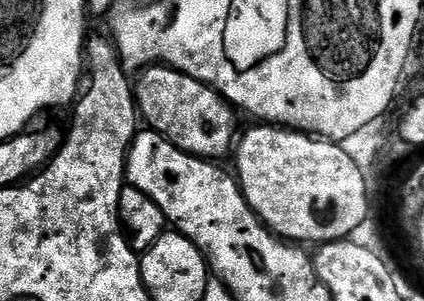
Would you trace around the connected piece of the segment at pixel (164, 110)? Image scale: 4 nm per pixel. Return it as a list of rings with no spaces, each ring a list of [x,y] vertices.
[[[150,66],[140,76],[141,81],[135,84],[137,107],[152,131],[166,136],[183,151],[205,160],[217,162],[222,159],[220,156],[234,151],[239,136],[238,113],[214,88],[208,88],[203,82],[168,66]]]

